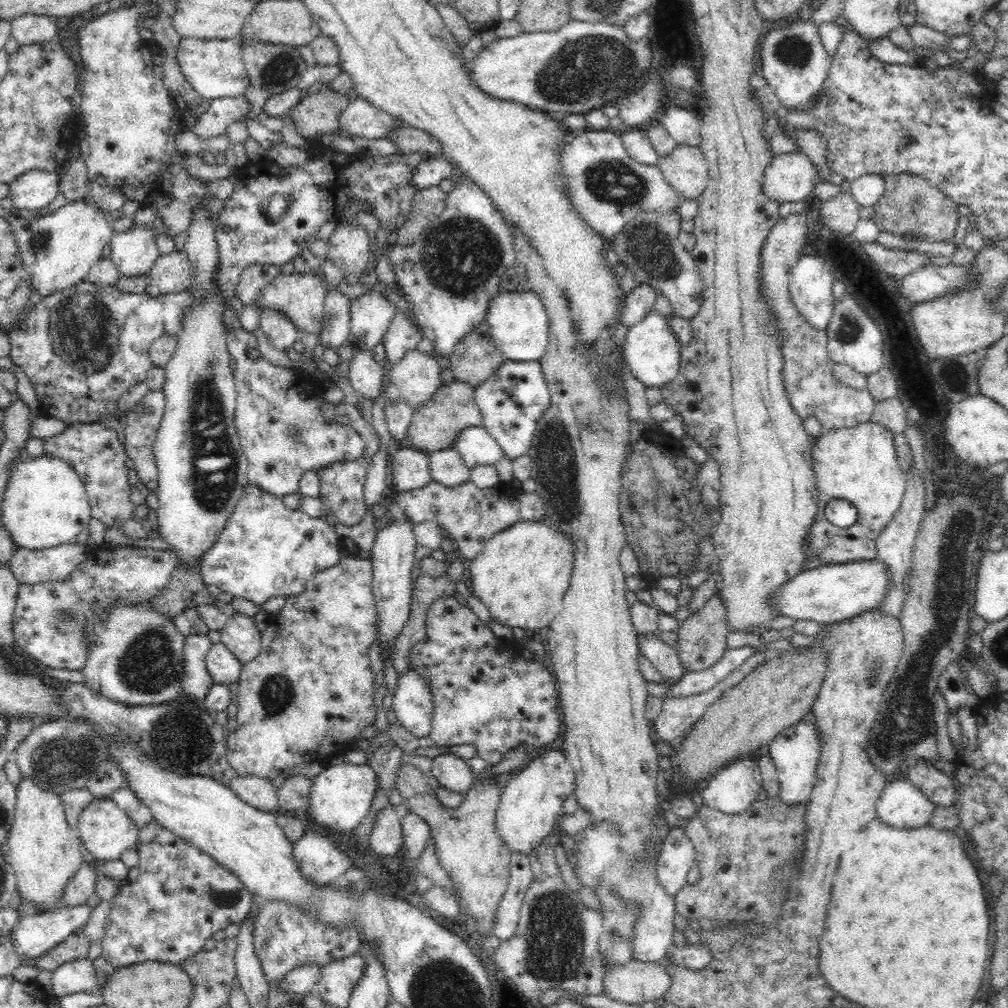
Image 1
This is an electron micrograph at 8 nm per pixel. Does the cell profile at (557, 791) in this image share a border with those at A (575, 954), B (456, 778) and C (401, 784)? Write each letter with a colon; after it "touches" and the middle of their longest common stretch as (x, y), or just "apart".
A: touches (540, 841)
B: apart
C: touches (495, 822)

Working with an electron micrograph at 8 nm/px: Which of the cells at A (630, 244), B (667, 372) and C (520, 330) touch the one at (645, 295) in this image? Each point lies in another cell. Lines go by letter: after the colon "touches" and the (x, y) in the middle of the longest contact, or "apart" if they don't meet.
A: touches (649, 285)
B: touches (642, 318)
C: apart

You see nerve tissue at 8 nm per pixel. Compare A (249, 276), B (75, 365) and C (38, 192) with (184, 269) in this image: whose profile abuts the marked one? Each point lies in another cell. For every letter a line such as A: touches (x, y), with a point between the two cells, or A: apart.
A: apart
B: touches (174, 291)
C: apart

